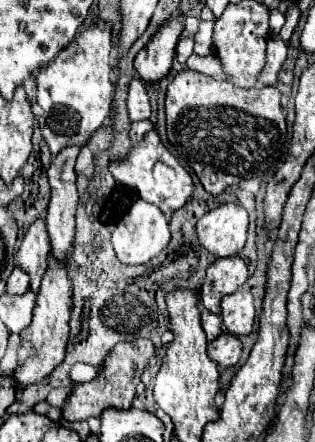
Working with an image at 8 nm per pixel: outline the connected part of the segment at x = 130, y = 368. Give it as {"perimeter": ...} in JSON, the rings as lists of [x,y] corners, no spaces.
{"perimeter":[[[137,339],[131,343],[117,343],[105,357],[103,369],[89,383],[79,383],[71,389],[65,405],[61,407],[61,415],[65,421],[83,421],[91,417],[99,417],[103,409],[129,409],[135,399],[135,387],[139,385],[139,375],[143,373],[147,361],[155,355],[155,347],[149,339]]]}

